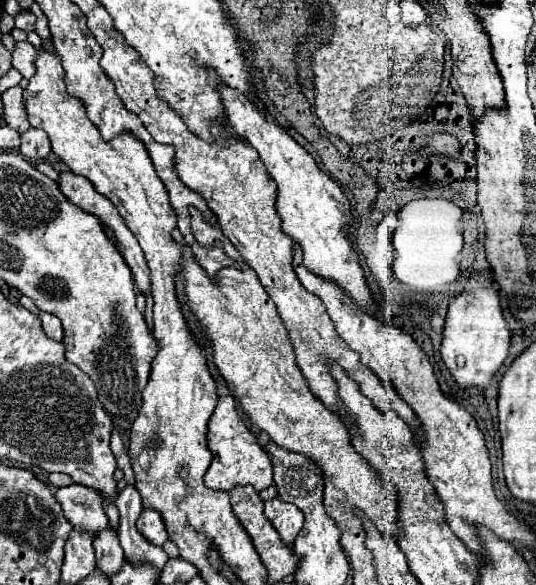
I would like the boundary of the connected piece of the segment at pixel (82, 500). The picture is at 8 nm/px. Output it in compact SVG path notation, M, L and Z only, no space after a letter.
M72 483L68 487L60 487L56 491L56 499L62 505L66 519L76 529L96 535L98 531L108 527L102 499L94 489Z

